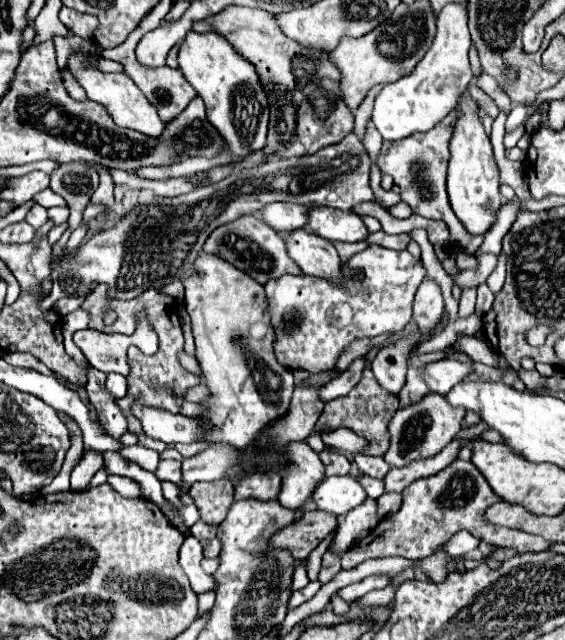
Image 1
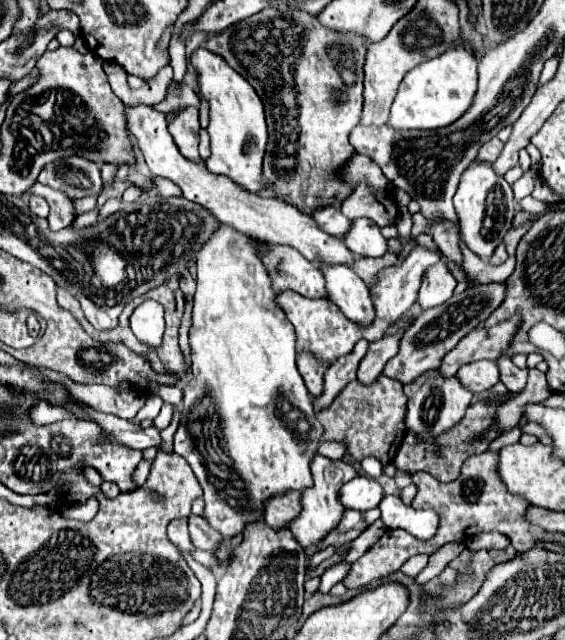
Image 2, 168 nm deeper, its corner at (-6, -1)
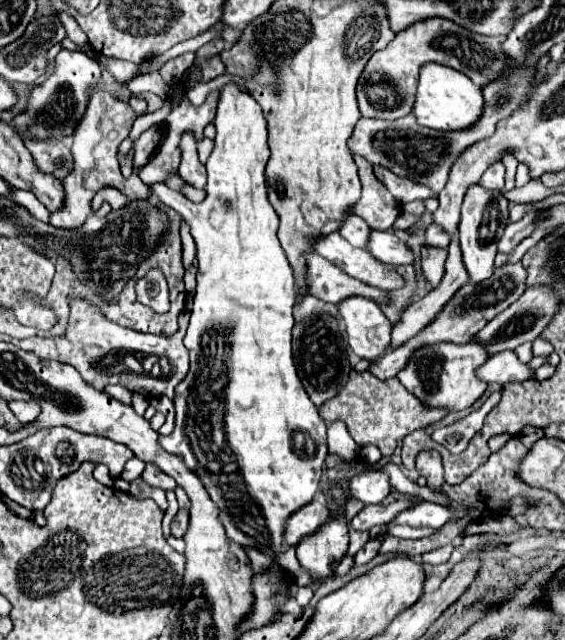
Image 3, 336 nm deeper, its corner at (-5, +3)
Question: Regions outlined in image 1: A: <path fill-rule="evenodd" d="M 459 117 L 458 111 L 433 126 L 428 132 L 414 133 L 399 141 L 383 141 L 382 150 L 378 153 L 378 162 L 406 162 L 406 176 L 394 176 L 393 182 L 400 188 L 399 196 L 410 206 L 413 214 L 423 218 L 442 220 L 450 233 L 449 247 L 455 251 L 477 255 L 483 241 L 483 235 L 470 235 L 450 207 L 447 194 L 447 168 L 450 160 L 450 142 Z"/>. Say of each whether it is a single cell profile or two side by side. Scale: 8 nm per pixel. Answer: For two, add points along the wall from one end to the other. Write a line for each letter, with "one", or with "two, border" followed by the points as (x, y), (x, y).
A: one

